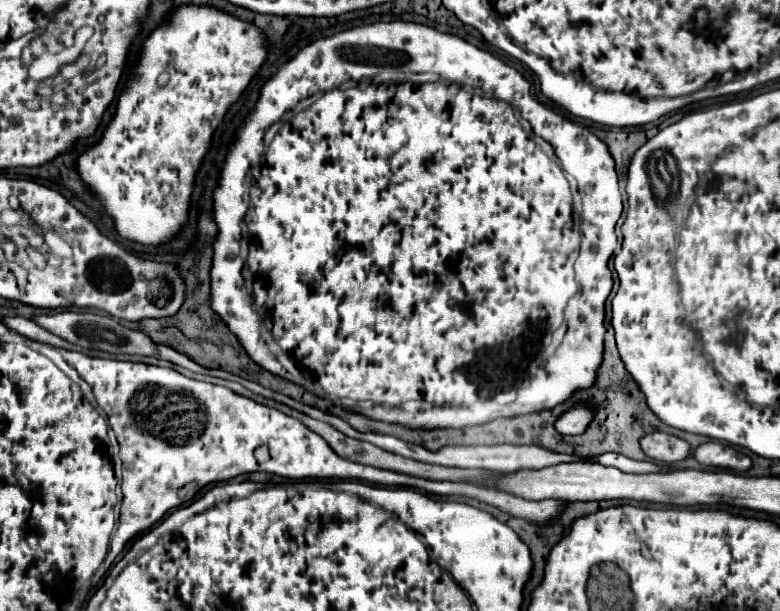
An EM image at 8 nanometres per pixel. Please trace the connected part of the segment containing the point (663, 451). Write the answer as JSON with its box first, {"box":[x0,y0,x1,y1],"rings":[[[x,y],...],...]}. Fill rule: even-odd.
{"box":[641,432,693,464],"rings":[[[653,432],[653,434],[643,436],[641,448],[651,460],[657,460],[663,464],[675,464],[693,454],[691,446],[685,440],[665,434],[665,432]]]}

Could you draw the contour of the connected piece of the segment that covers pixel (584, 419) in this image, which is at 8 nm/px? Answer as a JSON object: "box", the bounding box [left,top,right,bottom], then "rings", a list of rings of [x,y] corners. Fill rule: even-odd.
{"box":[555,406,593,436],"rings":[[[575,406],[573,410],[569,410],[567,414],[563,414],[555,426],[559,428],[559,434],[565,434],[565,436],[571,436],[571,434],[583,434],[587,424],[591,422],[593,418],[593,410],[585,408],[585,406]]]}

